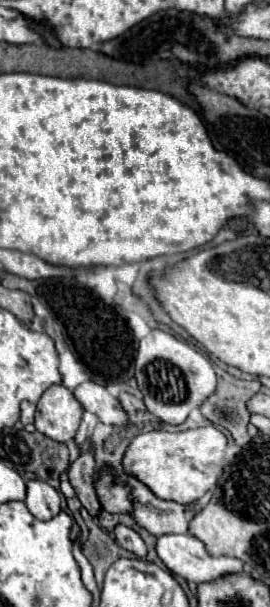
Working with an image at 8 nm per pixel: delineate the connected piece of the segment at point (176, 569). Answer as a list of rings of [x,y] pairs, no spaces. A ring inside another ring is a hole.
[[[163,534],[155,542],[157,556],[177,576],[187,582],[211,582],[221,574],[243,572],[243,562],[229,556],[209,556],[205,544],[191,534]]]

